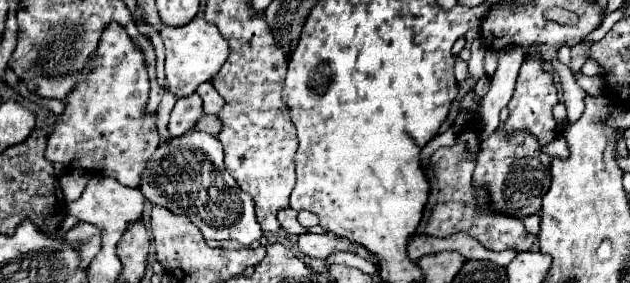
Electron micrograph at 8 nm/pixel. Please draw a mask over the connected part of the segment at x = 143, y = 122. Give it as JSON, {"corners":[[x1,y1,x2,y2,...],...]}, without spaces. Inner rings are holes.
{"corners":[[118,23,106,25,100,35,96,51,90,55,88,67,78,71,78,81,64,99,66,109,56,117,44,157,50,163,62,163,70,171,84,169,86,173,112,177,126,187,138,187,142,181,142,173,148,167,148,161,152,159,154,151,160,145,160,135,156,129,156,113,146,111,148,93,150,93,150,79,144,63,144,51,134,43,134,39,124,31,122,25]]}

